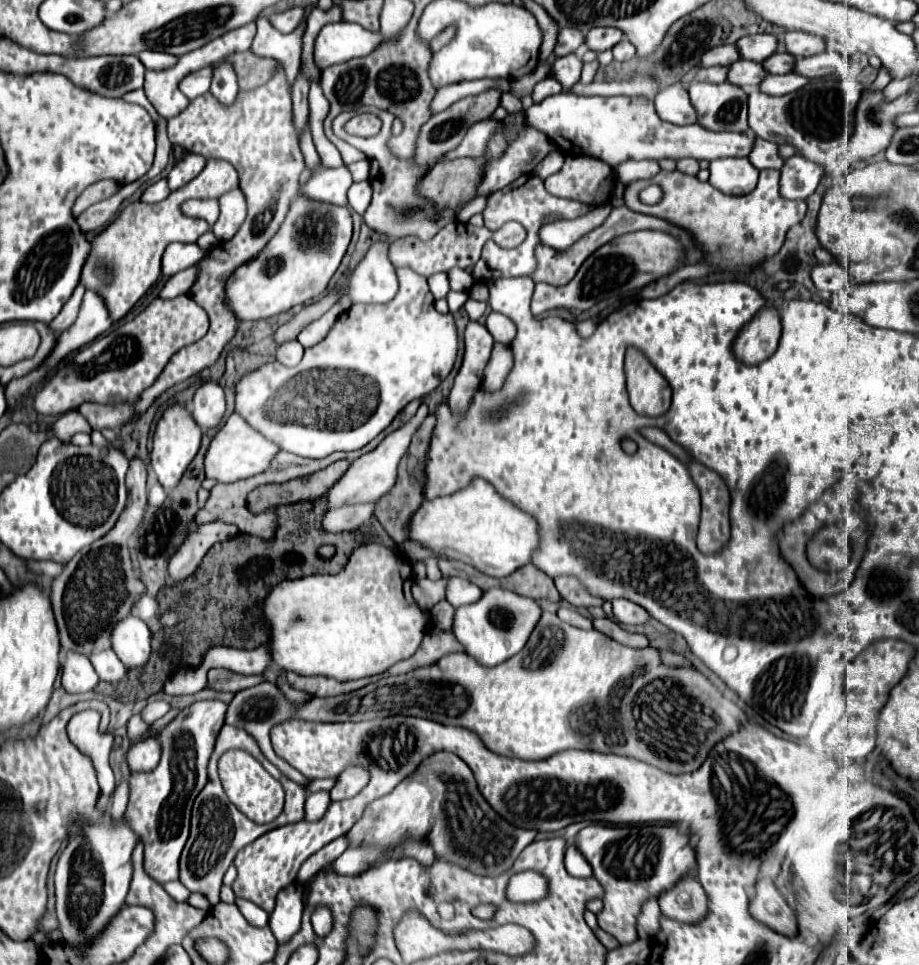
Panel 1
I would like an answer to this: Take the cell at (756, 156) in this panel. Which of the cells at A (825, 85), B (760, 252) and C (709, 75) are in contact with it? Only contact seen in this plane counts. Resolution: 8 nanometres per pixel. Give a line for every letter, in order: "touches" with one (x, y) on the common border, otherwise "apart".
A: touches (766, 139)
B: touches (770, 168)
C: apart

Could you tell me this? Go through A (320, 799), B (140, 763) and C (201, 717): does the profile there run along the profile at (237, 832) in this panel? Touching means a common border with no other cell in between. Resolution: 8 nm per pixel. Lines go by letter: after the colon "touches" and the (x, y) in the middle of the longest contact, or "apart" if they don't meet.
A: touches (303, 806)
B: apart
C: touches (194, 801)

